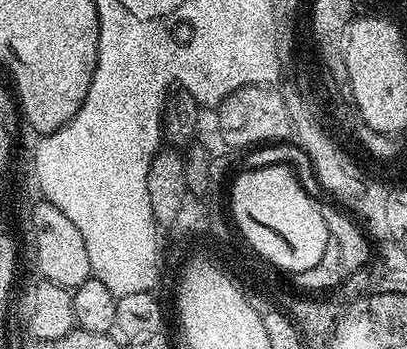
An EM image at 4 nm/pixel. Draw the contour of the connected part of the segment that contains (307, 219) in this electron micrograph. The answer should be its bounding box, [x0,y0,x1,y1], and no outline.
[231,163,329,273]

